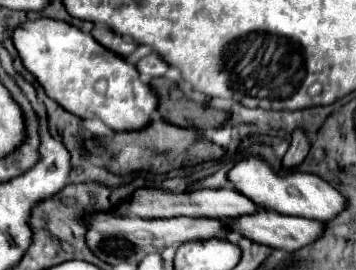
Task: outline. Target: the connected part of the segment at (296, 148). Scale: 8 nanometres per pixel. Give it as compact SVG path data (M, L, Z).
M302 130L292 132L292 142L290 142L290 148L288 148L286 156L282 158L282 166L284 168L294 168L294 166L302 164L302 160L308 154L308 150L310 150L310 142L306 140L304 132Z

